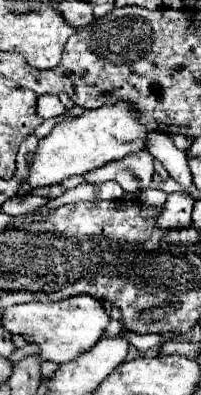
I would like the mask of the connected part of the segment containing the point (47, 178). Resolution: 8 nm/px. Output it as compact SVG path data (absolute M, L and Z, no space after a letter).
M113 102L107 106L101 106L97 110L85 110L81 116L69 122L57 124L49 136L45 136L31 162L31 172L27 182L19 188L19 196L29 194L37 186L53 186L61 182L63 178L85 174L93 168L99 168L107 162L119 160L127 154L139 152L147 148L147 136L151 130L147 130L139 122L139 112L133 108L131 102Z

